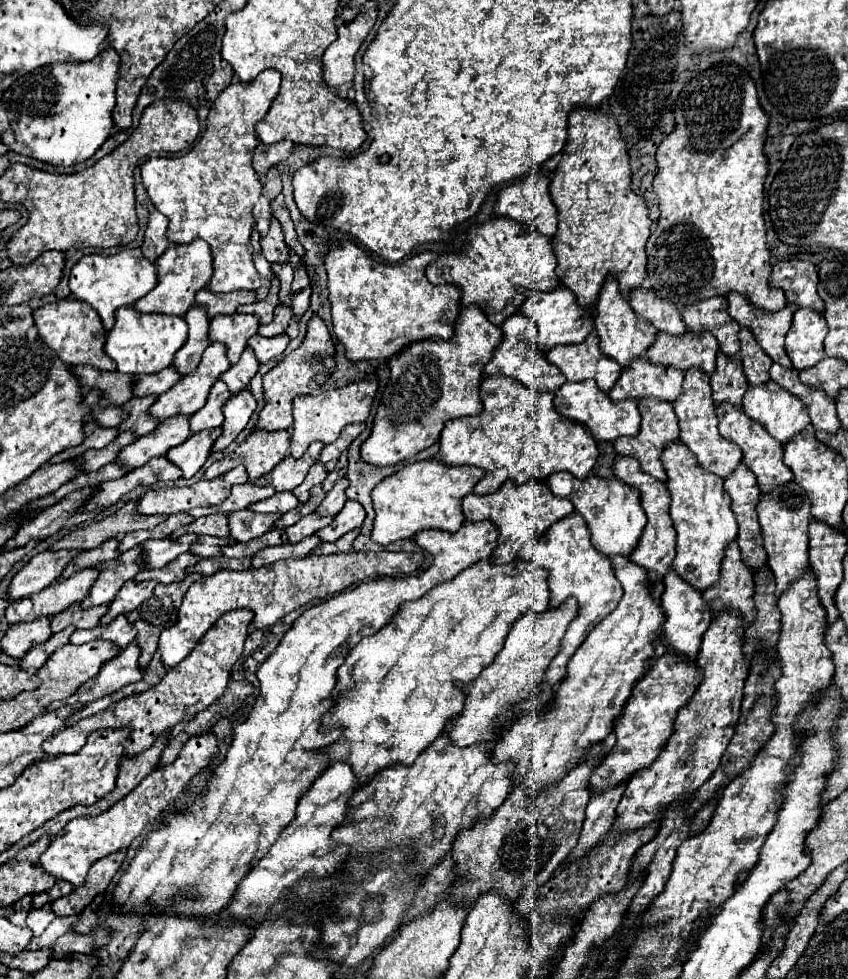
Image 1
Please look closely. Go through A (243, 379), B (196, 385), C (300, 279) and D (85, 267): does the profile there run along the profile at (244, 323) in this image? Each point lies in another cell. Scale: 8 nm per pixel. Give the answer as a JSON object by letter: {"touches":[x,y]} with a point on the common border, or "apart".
{"A":{"touches":[239,356]},"B":{"touches":[225,351]},"C":"apart","D":"apart"}

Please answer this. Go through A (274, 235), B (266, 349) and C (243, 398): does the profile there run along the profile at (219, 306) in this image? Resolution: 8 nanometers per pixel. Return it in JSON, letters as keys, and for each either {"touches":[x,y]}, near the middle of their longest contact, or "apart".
{"A":"apart","B":"apart","C":"apart"}

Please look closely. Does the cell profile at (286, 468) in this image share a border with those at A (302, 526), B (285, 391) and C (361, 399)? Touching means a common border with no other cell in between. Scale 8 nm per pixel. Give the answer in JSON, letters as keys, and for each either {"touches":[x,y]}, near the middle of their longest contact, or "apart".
{"A":"apart","B":"apart","C":{"touches":[307,448]}}

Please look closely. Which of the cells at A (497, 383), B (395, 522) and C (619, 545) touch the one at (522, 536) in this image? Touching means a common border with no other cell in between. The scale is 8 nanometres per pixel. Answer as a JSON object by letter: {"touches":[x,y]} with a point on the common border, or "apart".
{"A":{"touches":[514,483]},"B":{"touches":[461,506]},"C":{"touches":[560,497]}}

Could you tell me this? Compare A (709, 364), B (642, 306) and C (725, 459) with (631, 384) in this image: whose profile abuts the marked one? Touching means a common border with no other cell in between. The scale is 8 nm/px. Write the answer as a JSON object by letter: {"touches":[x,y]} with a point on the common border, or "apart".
{"A":{"touches":[664,366]},"B":"apart","C":{"touches":[682,388]}}

